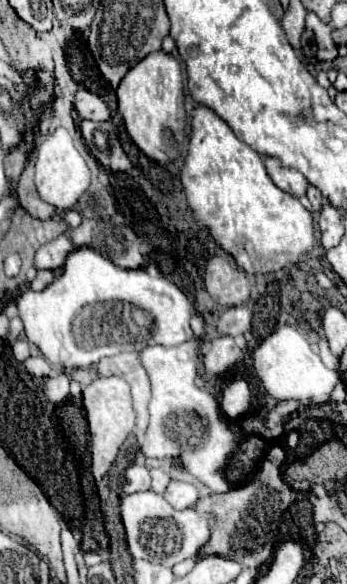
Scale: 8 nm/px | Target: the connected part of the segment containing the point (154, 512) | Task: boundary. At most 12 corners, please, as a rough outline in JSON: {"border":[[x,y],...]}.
{"border":[[153,491],[125,495],[133,559],[195,559],[213,515],[175,511]]}

